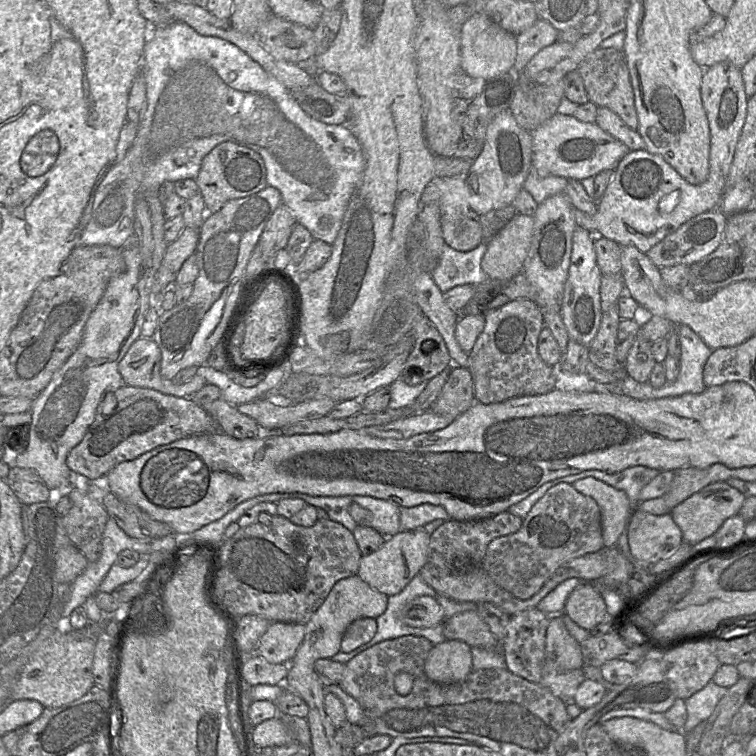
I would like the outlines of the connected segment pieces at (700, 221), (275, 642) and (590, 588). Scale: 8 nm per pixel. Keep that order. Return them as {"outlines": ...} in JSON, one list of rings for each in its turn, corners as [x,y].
{"outlines":[[[[713,209],[696,215],[683,223],[674,232],[665,236],[653,246],[646,255],[658,268],[679,264],[691,266],[712,253],[720,244],[727,216],[719,209]]],[[[271,622],[255,653],[271,664],[289,664],[302,643],[304,633],[304,624]]],[[[589,582],[579,585],[569,594],[563,614],[589,632],[608,619],[607,607],[602,595],[594,584]]]]}

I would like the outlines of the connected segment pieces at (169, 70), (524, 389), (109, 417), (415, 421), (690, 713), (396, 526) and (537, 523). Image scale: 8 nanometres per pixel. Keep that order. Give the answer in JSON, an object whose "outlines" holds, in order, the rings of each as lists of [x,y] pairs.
{"outlines":[[[[180,21],[154,30],[144,46],[141,74],[143,75],[146,84],[146,113],[139,125],[136,138],[126,156],[123,160],[116,162],[110,168],[99,184],[94,197],[91,218],[83,230],[80,245],[109,245],[115,248],[123,248],[130,241],[135,241],[133,222],[135,216],[134,207],[137,197],[148,190],[159,190],[159,187],[167,181],[175,183],[184,179],[195,180],[199,174],[204,157],[215,146],[223,142],[232,142],[236,145],[244,146],[256,151],[265,164],[267,185],[274,187],[280,192],[282,203],[289,208],[297,223],[305,226],[314,240],[321,240],[329,245],[332,245],[335,242],[350,199],[356,191],[365,169],[364,152],[349,125],[328,125],[311,118],[300,108],[288,89],[286,89],[276,78],[266,72],[238,46],[219,37],[201,35],[191,26]]],[[[511,301],[485,316],[483,331],[468,353],[468,370],[473,379],[475,402],[492,404],[518,396],[536,396],[555,389],[555,367],[546,364],[538,354],[538,336],[545,327],[543,310],[533,301]]],[[[123,385],[102,397],[93,422],[81,442],[68,453],[66,464],[72,472],[94,481],[105,477],[118,464],[134,460],[159,446],[209,432],[216,432],[215,421],[189,398]]],[[[428,410],[376,427],[380,427],[385,431],[398,430],[402,433],[403,438],[407,439],[421,433],[441,430],[442,428],[447,427],[453,421],[453,418],[439,416]]],[[[712,680],[704,688],[685,700],[687,720],[684,725],[685,736],[700,722],[706,721],[728,688],[718,686]]],[[[353,496],[353,501],[372,513],[371,528],[385,537],[391,537],[400,532],[400,508],[402,507],[369,496]]],[[[560,483],[538,500],[518,532],[496,538],[488,545],[484,568],[499,587],[526,600],[537,593],[564,562],[603,547],[597,503],[578,492],[572,484]]]]}

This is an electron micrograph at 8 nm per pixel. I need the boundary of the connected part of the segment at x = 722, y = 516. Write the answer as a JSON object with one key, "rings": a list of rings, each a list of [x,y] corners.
{"rings":[[[716,481],[686,498],[675,506],[670,511],[670,514],[682,532],[683,541],[690,545],[695,545],[714,535],[725,520],[737,515],[745,499],[744,494],[727,484],[727,482]]]}

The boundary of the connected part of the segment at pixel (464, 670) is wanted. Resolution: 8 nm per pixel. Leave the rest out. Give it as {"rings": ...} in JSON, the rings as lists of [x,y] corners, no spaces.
{"rings":[[[459,640],[434,645],[424,663],[427,678],[443,685],[463,681],[472,670],[471,647]]]}

